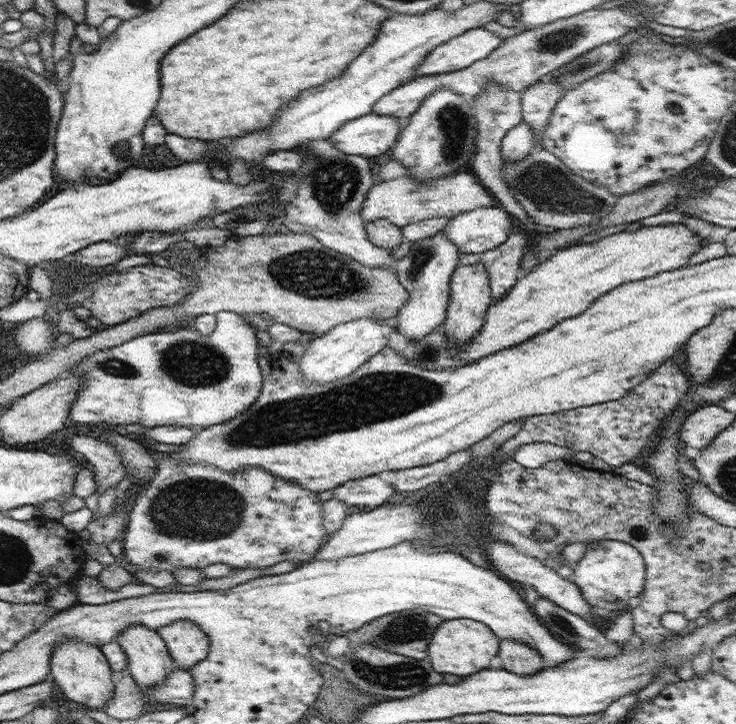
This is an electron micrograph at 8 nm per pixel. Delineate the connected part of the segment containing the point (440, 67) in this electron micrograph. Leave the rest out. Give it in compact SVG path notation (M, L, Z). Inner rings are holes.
M483 27L468 30L432 50L413 79L430 74L452 73L486 58L503 39Z

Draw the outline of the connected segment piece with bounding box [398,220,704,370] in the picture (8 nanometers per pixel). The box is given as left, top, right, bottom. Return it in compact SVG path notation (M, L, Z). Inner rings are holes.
M669 220L667 225L644 225L636 231L621 231L598 241L578 242L559 248L546 262L521 275L504 298L490 305L480 332L468 346L454 352L448 346L448 338L440 324L436 331L420 340L399 341L398 350L400 355L408 359L408 363L424 369L466 365L499 350L519 345L540 331L556 326L564 318L584 313L596 299L620 285L684 267L703 243L702 237L684 222Z

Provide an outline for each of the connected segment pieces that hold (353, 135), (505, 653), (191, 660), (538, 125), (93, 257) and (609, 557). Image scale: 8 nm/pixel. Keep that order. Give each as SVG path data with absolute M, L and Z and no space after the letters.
M368 113L344 123L329 140L344 154L378 156L394 147L403 124L394 116Z
M506 638L500 641L499 647L500 656L497 657L497 664L508 672L530 676L530 674L538 674L546 667L540 654L522 642Z
M177 621L157 632L164 639L178 669L190 670L210 652L209 636L192 622Z
M545 75L531 87L522 92L523 122L530 126L535 139L534 150L543 149L546 126L550 120L552 109L564 94L557 76Z
M108 240L88 245L73 255L74 262L80 262L84 266L108 266L129 254L132 254L132 250L127 250L126 246L117 246L116 241Z
M623 541L591 542L589 550L578 562L572 580L580 587L584 599L592 606L623 612L629 609L628 600L639 596L645 588L646 564L634 546Z

